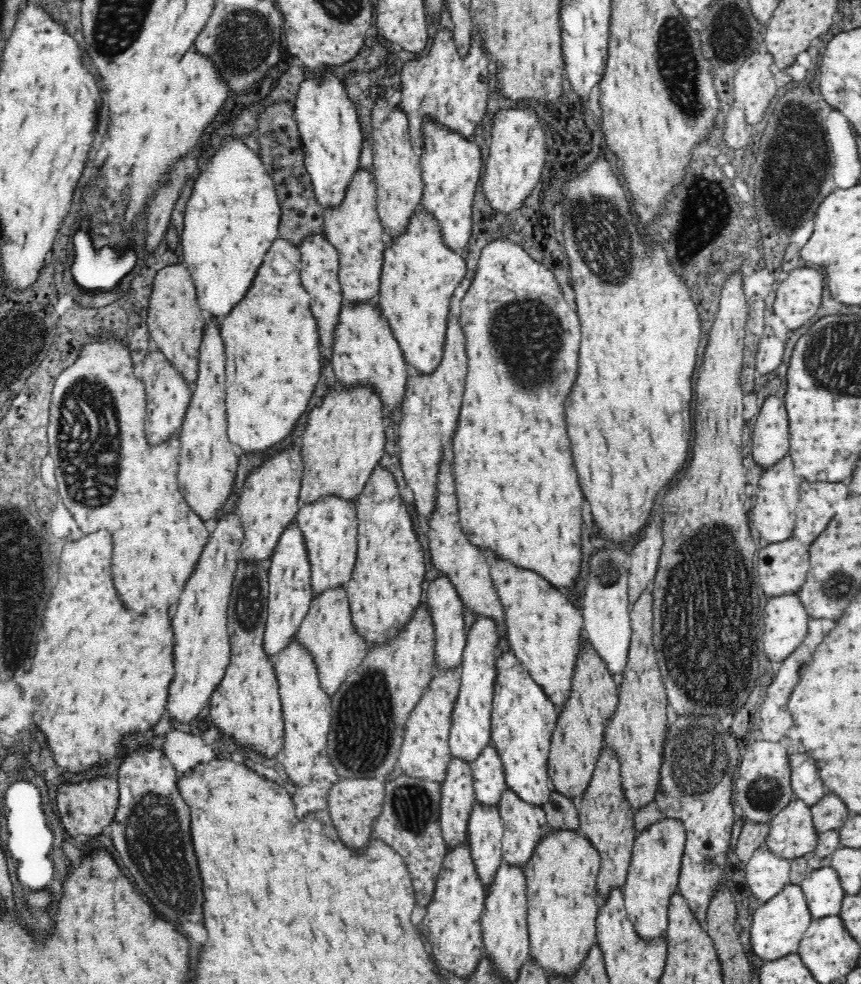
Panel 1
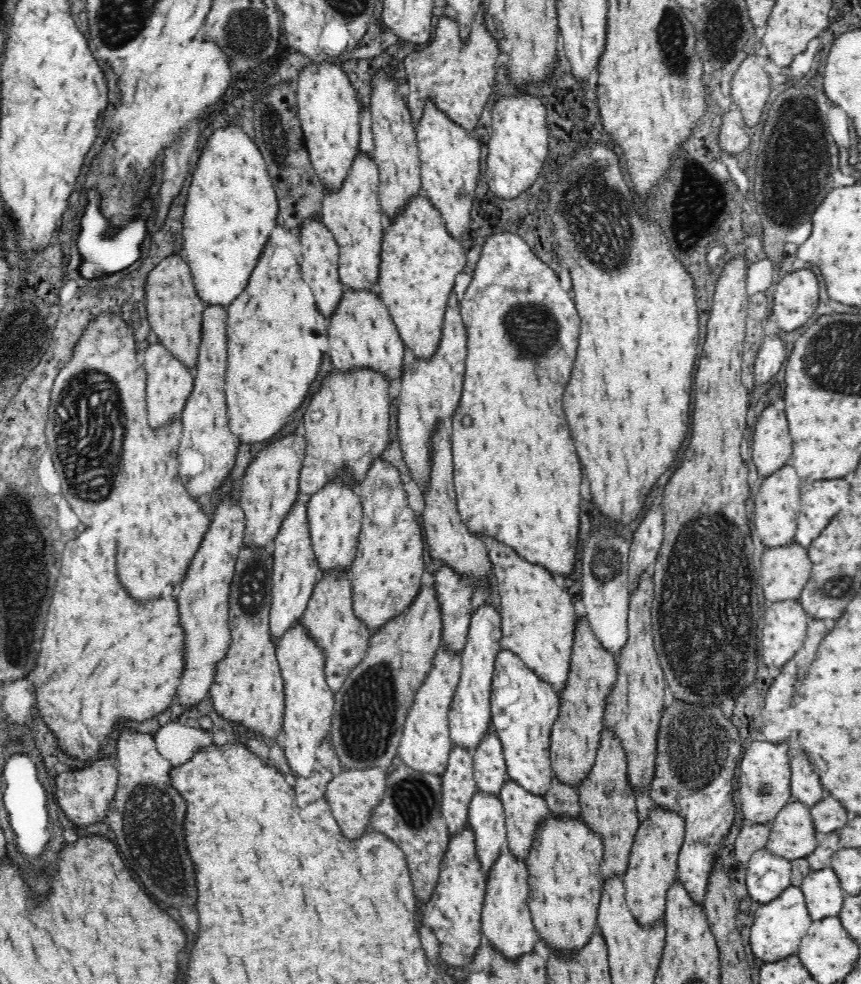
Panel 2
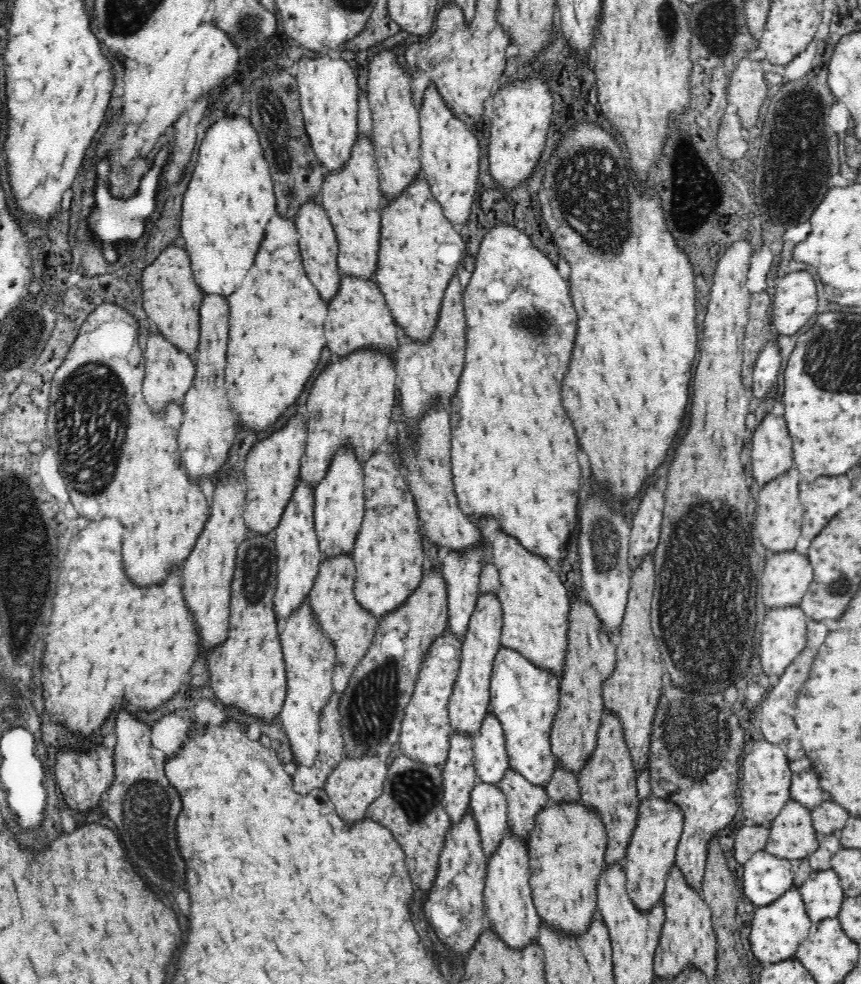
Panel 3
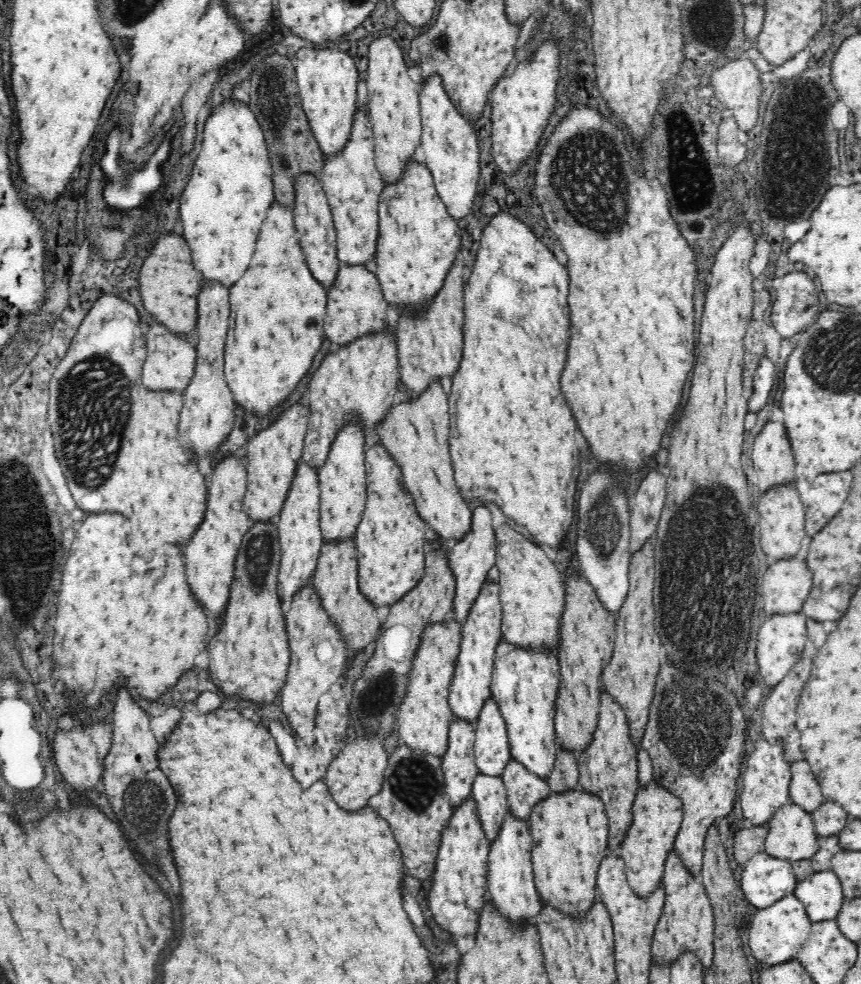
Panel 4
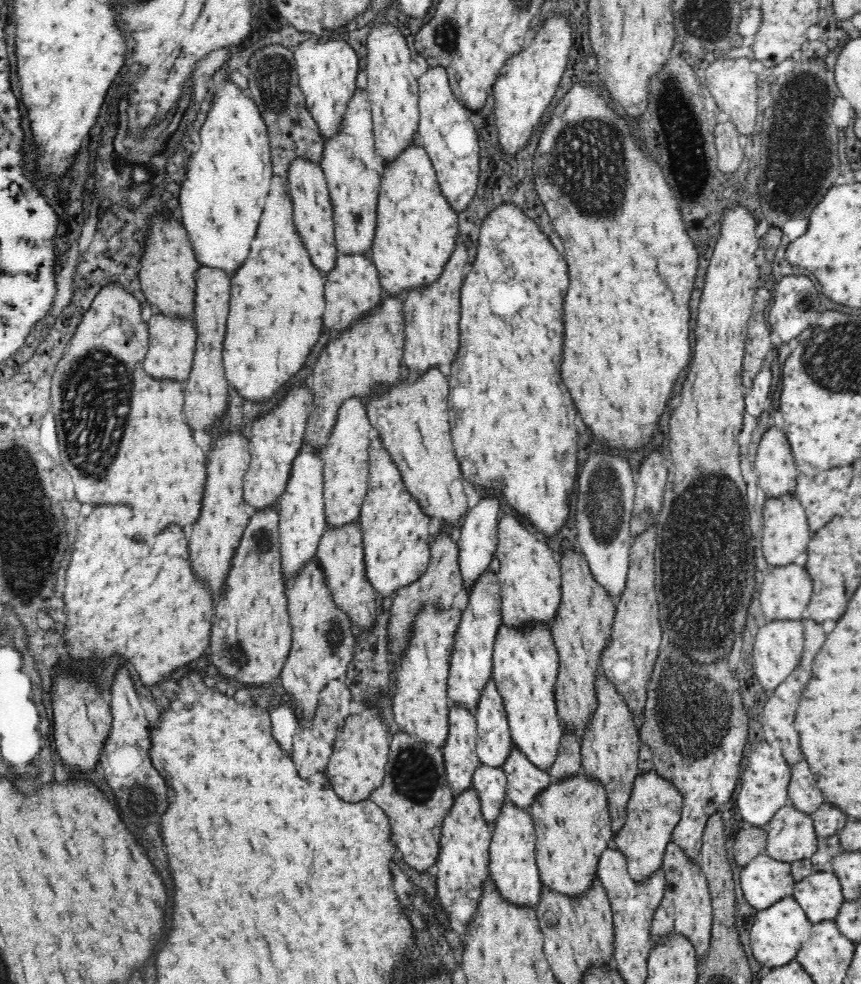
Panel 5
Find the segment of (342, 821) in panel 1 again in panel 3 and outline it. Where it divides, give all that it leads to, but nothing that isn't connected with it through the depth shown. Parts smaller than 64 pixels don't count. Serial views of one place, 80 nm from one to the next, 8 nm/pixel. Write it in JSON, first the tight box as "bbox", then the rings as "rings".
{"bbox":[326,753,388,823],"rings":[[[377,753],[345,756],[336,763],[328,774],[326,790],[345,821],[350,820],[353,823],[366,816],[368,805],[382,794],[387,770],[388,764]]]}

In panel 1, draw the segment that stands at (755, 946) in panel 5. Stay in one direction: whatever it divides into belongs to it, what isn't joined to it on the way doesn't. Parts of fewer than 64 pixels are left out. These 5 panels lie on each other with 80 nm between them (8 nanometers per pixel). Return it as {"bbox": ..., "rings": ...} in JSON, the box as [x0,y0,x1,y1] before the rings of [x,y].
{"bbox":[750,882,812,961],"rings":[[[791,882],[777,896],[774,896],[774,899],[768,900],[766,903],[760,903],[760,906],[754,910],[750,929],[752,950],[762,960],[770,961],[781,959],[786,954],[796,954],[798,946],[802,942],[802,936],[805,935],[812,920],[801,885]]]}

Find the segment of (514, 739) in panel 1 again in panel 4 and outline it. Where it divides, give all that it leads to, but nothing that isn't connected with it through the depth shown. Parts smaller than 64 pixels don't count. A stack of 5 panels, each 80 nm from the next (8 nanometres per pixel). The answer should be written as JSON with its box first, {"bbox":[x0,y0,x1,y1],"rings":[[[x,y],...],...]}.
{"bbox":[491,636,559,778],"rings":[[[500,636],[491,676],[491,694],[504,716],[511,757],[526,765],[532,773],[547,778],[557,757],[555,700],[559,689],[559,660],[552,648],[523,648]]]}

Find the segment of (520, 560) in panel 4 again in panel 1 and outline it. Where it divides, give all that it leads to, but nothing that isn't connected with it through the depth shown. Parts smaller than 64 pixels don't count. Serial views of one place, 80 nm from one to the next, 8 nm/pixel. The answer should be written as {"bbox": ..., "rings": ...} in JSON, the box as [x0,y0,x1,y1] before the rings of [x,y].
{"bbox":[484,547,584,711],"rings":[[[490,547],[484,551],[505,614],[502,638],[561,711],[561,706],[570,695],[573,666],[584,634],[581,610],[538,571],[520,568],[512,560],[498,556]]]}

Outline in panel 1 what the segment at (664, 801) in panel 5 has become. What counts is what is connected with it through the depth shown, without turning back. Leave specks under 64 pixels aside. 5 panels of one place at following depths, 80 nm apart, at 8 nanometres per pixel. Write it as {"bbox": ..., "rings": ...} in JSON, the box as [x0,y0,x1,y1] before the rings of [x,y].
{"bbox":[622,816,685,939],"rings":[[[664,816],[635,836],[631,861],[622,887],[625,909],[629,913],[630,920],[633,921],[638,933],[647,939],[666,935],[668,903],[673,892],[678,890],[677,882],[685,838],[682,820]]]}

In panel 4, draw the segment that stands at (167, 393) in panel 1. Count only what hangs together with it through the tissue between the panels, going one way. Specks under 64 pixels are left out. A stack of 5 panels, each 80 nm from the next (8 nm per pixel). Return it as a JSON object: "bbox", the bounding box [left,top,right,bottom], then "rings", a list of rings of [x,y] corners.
{"bbox":[142,319,195,392],"rings":[[[152,319],[146,332],[147,357],[143,362],[142,380],[150,389],[178,389],[184,392],[195,371],[195,343],[195,337],[188,339],[188,335],[176,333],[166,327],[166,323]]]}

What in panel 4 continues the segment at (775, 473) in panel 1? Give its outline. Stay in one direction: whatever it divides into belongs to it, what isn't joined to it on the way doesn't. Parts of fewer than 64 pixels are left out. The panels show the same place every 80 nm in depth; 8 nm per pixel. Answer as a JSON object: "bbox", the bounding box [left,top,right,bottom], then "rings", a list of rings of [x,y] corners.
{"bbox":[756,482,806,562],"rings":[[[794,482],[761,493],[756,511],[759,514],[758,525],[761,534],[761,549],[770,562],[790,560],[802,548],[802,540],[806,538],[806,511],[804,504],[798,498]]]}

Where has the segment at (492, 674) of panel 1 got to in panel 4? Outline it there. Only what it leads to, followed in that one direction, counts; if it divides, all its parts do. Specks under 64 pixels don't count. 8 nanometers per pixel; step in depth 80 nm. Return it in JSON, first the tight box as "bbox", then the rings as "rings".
{"bbox":[449,581,502,722],"rings":[[[484,581],[478,596],[468,609],[466,622],[462,624],[460,648],[455,658],[449,687],[449,705],[454,715],[476,722],[483,702],[491,695],[491,676],[498,641],[501,636],[502,599],[498,582]]]}

